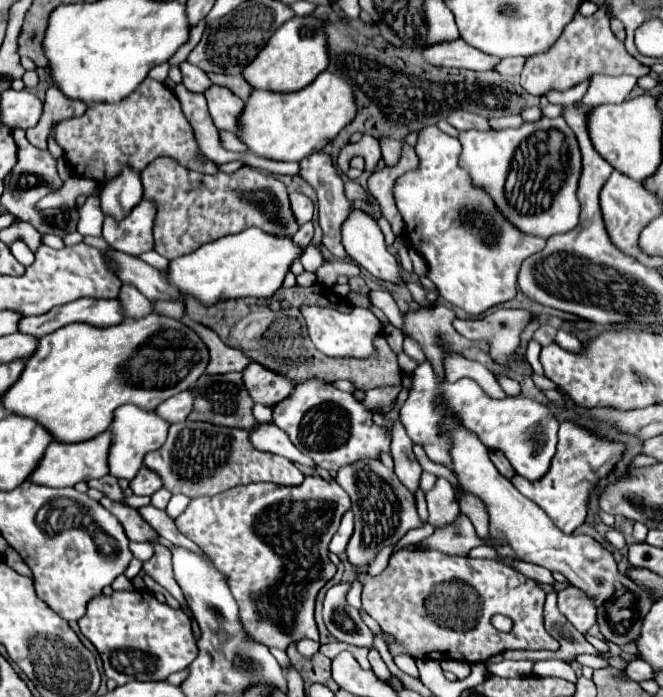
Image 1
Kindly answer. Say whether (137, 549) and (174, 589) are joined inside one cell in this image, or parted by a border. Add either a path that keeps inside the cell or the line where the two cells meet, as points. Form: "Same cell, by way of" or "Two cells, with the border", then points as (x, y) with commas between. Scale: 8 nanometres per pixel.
Two cells, with the border (143, 563), (146, 562), (146, 560), (152, 558), (152, 556), (154, 556), (155, 550), (153, 543)

